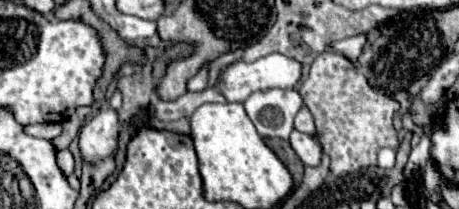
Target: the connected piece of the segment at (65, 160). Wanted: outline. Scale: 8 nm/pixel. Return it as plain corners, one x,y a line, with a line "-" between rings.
60,150
58,152
58,166
66,176
70,176
74,172
74,158
72,158
70,150

